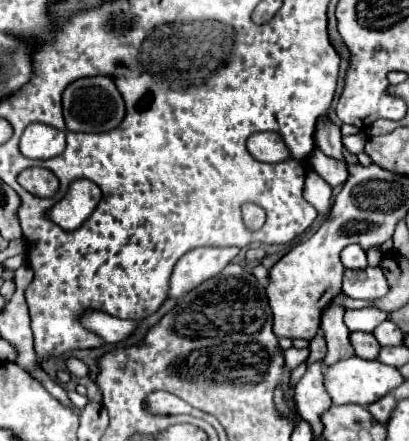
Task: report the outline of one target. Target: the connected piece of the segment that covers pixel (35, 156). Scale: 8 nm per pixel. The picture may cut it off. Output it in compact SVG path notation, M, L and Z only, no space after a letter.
M32 123L24 131L19 144L23 156L33 160L48 160L61 154L66 146L65 133L49 125Z

